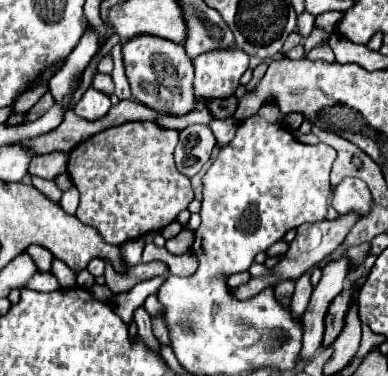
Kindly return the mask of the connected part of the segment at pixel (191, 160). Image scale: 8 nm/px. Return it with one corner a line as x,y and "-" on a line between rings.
205,124
187,126
183,132
179,132
179,144
175,148
177,170
189,178
195,176
211,158
213,146
215,136
211,136
209,126

